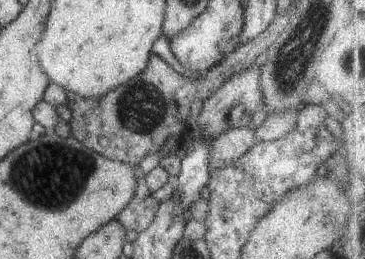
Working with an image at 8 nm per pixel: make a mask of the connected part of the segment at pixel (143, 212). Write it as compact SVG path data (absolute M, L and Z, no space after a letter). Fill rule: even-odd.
M151 195L141 199L134 196L123 210L116 214L115 220L126 231L141 232L151 224L159 205Z

